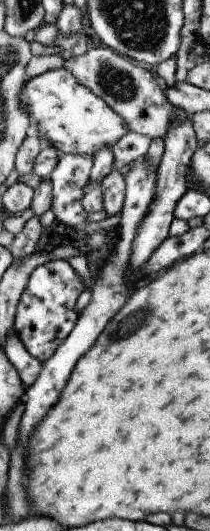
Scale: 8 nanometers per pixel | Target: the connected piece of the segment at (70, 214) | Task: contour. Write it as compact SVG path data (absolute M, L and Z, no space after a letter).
M59 153L54 170L50 173L48 181L51 188L51 207L54 218L66 227L81 233L87 226L88 214L82 208L81 200L86 191L92 159L90 154Z

